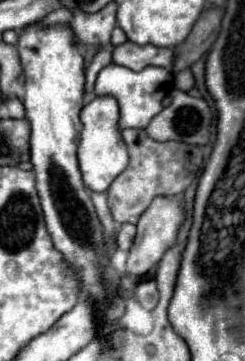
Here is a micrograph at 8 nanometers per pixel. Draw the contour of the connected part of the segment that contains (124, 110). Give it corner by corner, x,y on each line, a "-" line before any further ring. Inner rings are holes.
109,64
105,66
95,82
95,96
113,96
119,102
119,128
145,128
155,114
163,110
161,100
167,94
167,82
171,80
173,74
169,74
167,68
159,66
147,66
141,72
125,70
123,66

